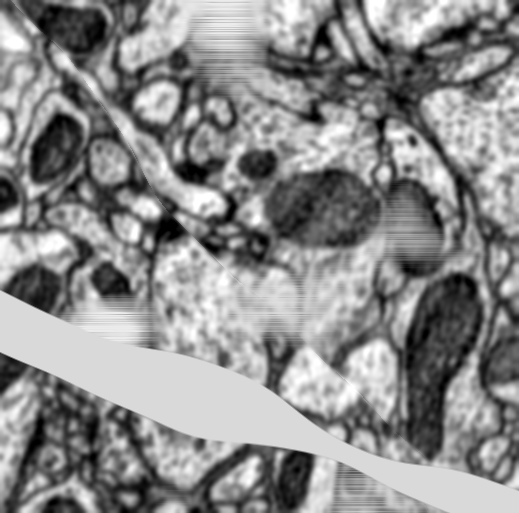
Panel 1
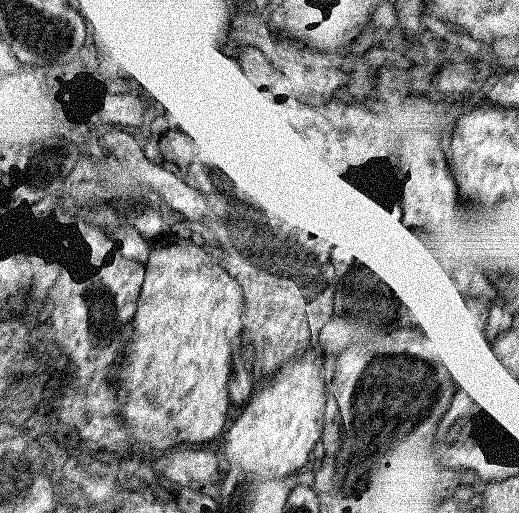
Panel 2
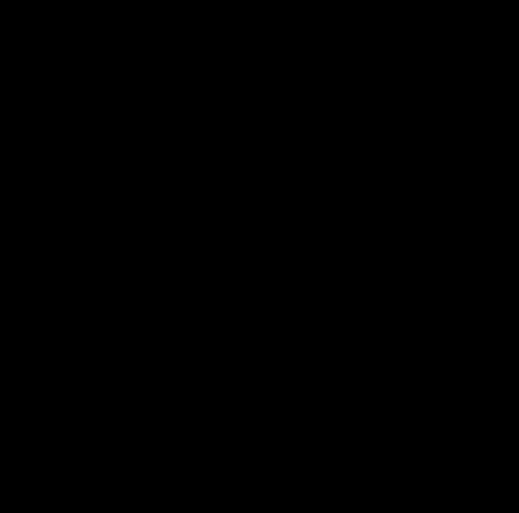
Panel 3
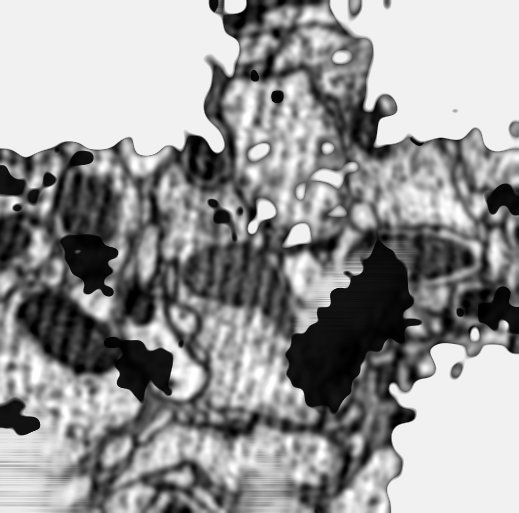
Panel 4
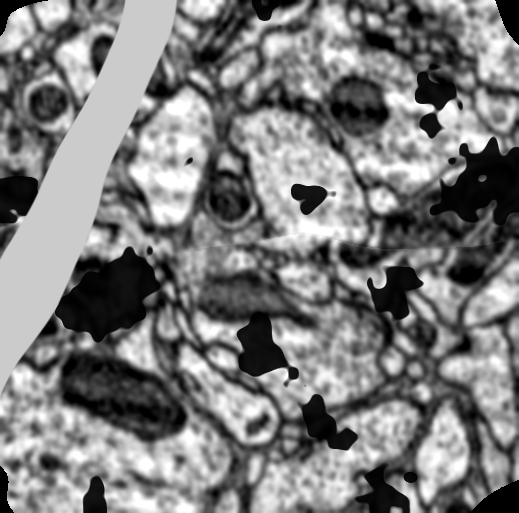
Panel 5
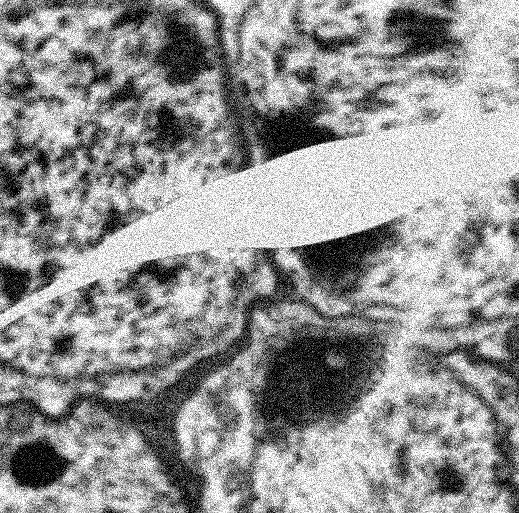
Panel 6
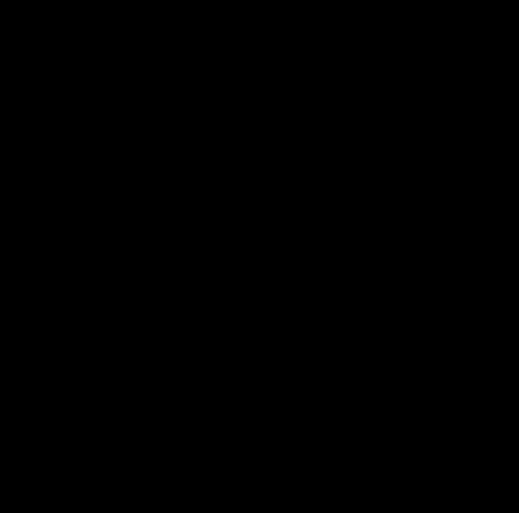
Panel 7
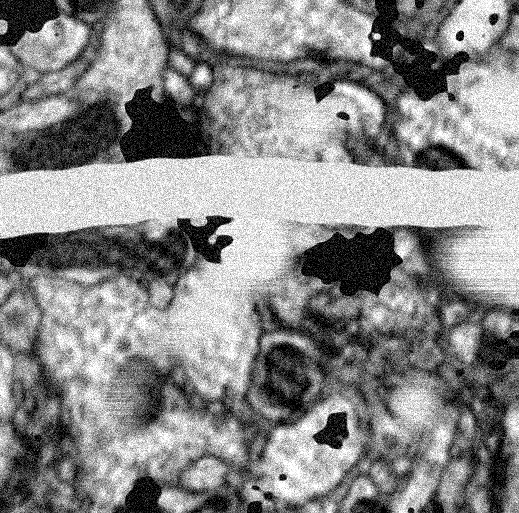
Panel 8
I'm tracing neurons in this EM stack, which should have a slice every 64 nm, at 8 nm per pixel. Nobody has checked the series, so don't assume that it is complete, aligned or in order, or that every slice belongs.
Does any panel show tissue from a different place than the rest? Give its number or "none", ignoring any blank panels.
6

